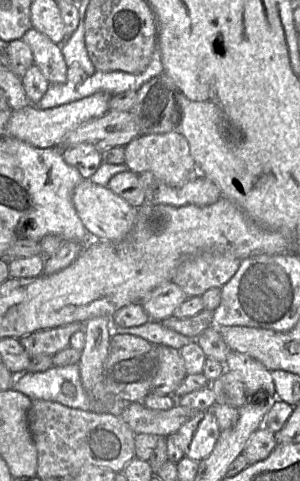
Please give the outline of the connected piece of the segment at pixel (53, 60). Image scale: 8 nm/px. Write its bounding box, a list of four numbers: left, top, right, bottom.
[21,28,68,84]

